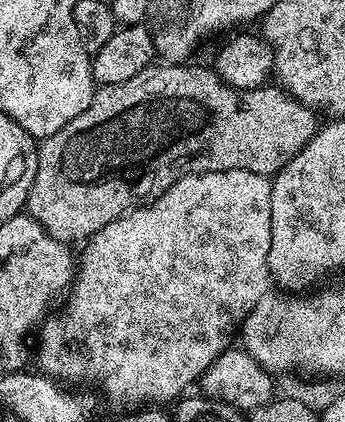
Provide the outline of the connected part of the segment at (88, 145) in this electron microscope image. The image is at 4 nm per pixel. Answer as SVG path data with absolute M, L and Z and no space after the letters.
M151 65L146 67L136 77L128 77L128 81L119 83L108 83L99 86L94 92L92 101L80 117L72 117L64 129L52 133L49 137L41 140L38 148L38 164L36 165L36 177L32 181L32 189L26 198L25 210L34 218L42 228L52 237L56 237L61 243L74 245L77 239L89 240L91 235L97 231L103 231L109 223L114 223L127 211L133 211L135 207L149 204L159 199L170 186L180 177L185 175L203 175L209 171L231 171L232 169L244 169L248 173L256 173L273 177L277 175L296 153L300 153L312 141L312 137L320 130L319 116L315 108L305 107L300 101L296 101L288 92L277 85L267 85L241 91L235 87L229 87L223 79L219 78L216 72L209 66L186 67L190 65Z

